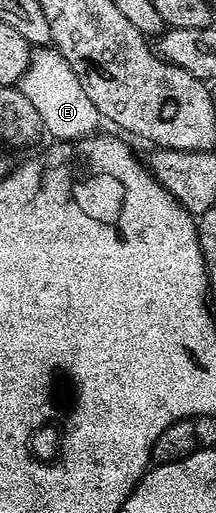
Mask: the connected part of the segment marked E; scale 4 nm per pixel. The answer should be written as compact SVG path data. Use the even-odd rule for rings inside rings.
M42 45L29 54L28 68L18 84L20 91L28 97L42 119L44 131L58 141L79 141L91 136L102 116L98 113L81 81L65 57L53 46Z

